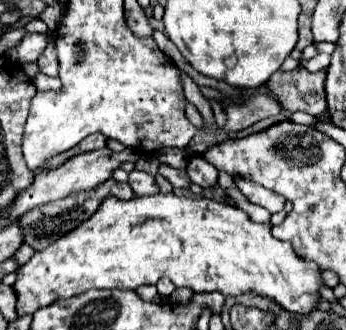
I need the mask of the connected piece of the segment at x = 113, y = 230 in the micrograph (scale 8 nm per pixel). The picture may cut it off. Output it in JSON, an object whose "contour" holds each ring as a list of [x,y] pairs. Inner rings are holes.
{"contour":[[[171,192],[131,200],[105,198],[87,222],[61,236],[49,248],[35,252],[33,258],[17,270],[17,314],[33,314],[41,306],[49,306],[61,298],[79,296],[91,288],[135,290],[143,284],[157,284],[157,280],[165,276],[175,286],[185,286],[193,292],[217,290],[223,296],[239,296],[245,292],[267,296],[281,308],[297,314],[317,310],[321,298],[319,288],[325,286],[317,264],[297,256],[289,242],[273,238],[271,224],[257,224],[243,210],[213,198],[179,198]]]}

